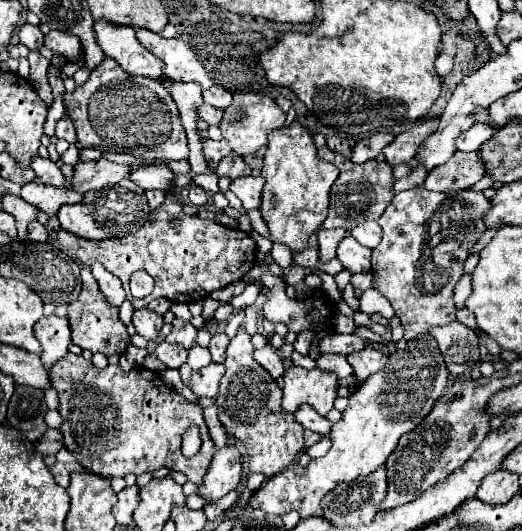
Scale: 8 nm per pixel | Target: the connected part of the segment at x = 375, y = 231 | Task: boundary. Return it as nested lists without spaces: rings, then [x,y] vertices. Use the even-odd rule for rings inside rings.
[[[363,221],[361,225],[357,225],[355,229],[351,229],[351,235],[365,247],[375,249],[381,241],[381,227],[377,225],[377,221]]]

